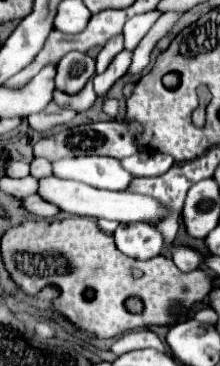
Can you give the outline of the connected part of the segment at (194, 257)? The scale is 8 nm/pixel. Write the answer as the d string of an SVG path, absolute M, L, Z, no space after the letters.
M172 246L172 260L174 260L174 264L176 264L178 270L192 272L202 262L202 256L196 250L192 250L192 248Z

